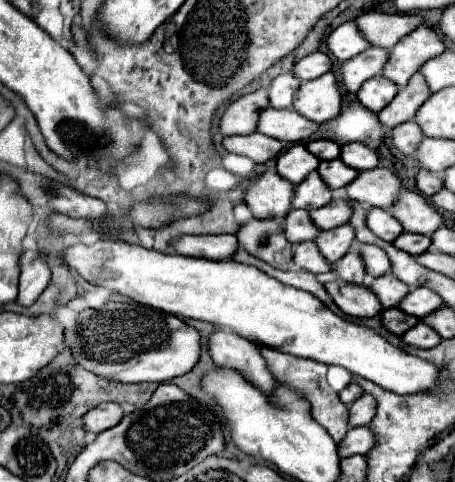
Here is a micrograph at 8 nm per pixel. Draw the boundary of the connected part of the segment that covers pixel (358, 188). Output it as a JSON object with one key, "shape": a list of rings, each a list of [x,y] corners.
{"shape":[[[383,166],[359,172],[359,176],[347,186],[347,194],[351,200],[365,202],[383,210],[389,210],[391,204],[395,204],[395,196],[399,196],[401,190],[401,180]]]}

